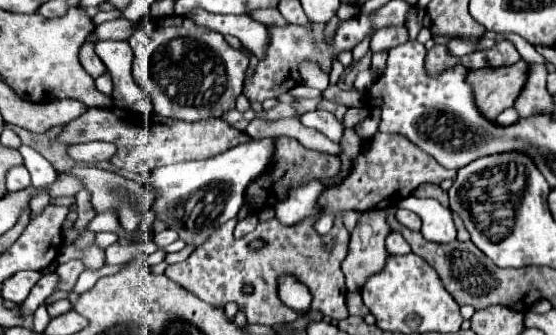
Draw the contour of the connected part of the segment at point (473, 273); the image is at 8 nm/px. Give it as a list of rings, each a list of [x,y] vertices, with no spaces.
[[[397,207],[387,209],[387,223],[391,231],[399,231],[411,245],[413,253],[423,257],[439,273],[445,289],[453,295],[459,305],[473,305],[475,309],[483,309],[489,305],[507,305],[517,311],[527,309],[527,269],[499,269],[497,265],[491,265],[491,261],[487,261],[487,257],[483,257],[483,253],[475,249],[471,241],[453,241],[447,245],[425,241],[419,231],[403,227],[395,217],[395,211]]]

